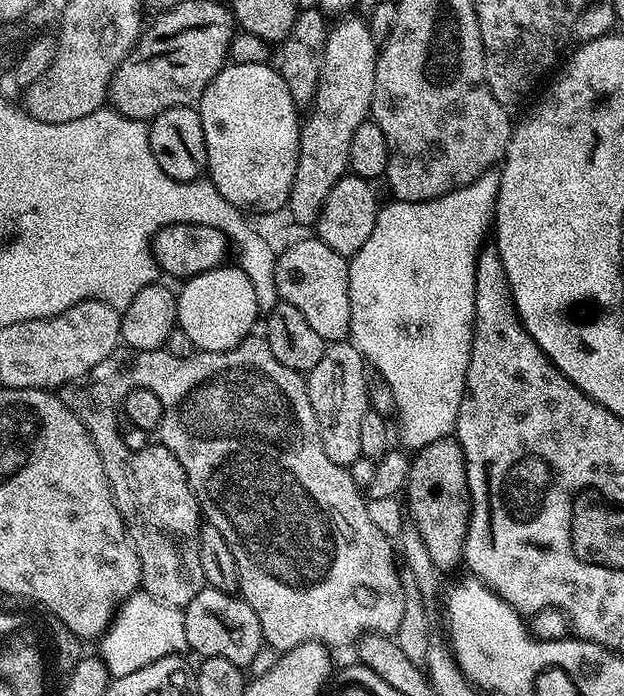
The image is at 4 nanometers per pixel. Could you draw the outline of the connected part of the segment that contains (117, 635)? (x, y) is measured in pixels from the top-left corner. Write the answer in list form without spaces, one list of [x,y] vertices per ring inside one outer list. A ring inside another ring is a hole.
[[[137,590],[117,608],[99,644],[99,655],[109,673],[113,677],[124,677],[158,658],[179,655],[187,649],[184,613],[181,609],[154,599],[146,591]]]

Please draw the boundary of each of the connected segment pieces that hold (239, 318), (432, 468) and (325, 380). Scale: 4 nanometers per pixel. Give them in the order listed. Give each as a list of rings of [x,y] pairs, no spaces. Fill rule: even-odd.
[[[221,266],[183,281],[181,288],[184,289],[179,289],[176,298],[177,325],[186,330],[190,342],[194,342],[196,349],[201,352],[225,352],[238,346],[248,336],[253,335],[255,328],[252,327],[256,324],[256,315],[261,315],[262,312],[262,305],[256,299],[256,291],[250,278],[246,278],[246,274],[238,266],[228,267]]]
[[[445,438],[430,442],[411,457],[406,485],[406,512],[415,526],[430,561],[441,573],[448,572],[464,558],[468,523],[472,517],[472,496],[468,493],[468,475],[464,451],[455,439]]]
[[[332,342],[327,345],[318,361],[318,366],[307,373],[306,383],[310,394],[310,406],[314,406],[314,414],[318,418],[320,437],[322,438],[322,450],[330,457],[330,462],[349,466],[360,458],[361,455],[361,421],[369,410],[368,395],[366,394],[366,361],[356,345],[351,342]]]

